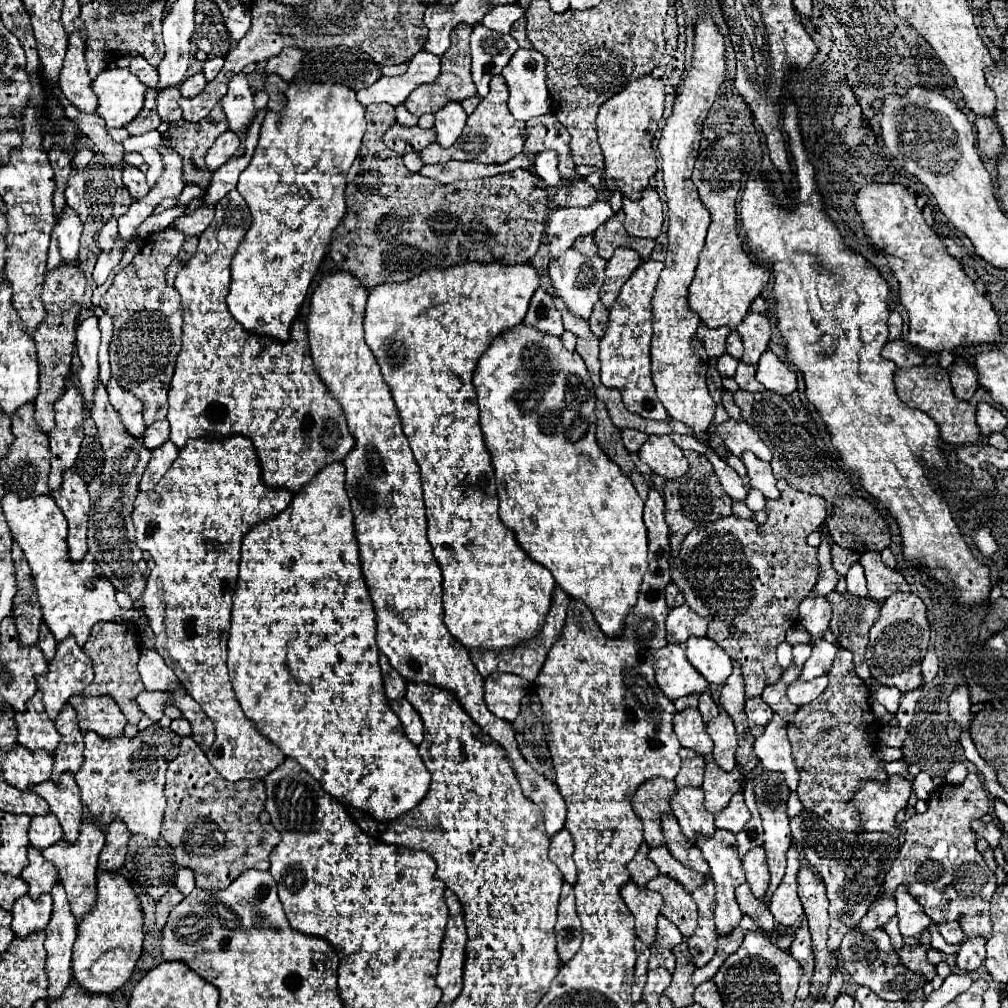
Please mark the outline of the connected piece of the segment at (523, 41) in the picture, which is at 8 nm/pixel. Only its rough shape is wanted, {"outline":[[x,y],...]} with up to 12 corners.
{"outline":[[525,19],[513,23],[511,37],[523,49],[531,49],[525,35]]}

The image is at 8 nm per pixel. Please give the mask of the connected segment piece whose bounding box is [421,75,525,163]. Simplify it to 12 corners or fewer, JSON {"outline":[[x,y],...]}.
{"outline":[[503,75],[449,147],[425,163],[505,163],[523,151],[525,123],[507,109]]}

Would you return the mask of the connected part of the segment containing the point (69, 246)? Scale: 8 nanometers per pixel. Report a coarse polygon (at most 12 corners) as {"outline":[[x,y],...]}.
{"outline":[[65,205],[57,215],[47,269],[77,263],[81,219]]}

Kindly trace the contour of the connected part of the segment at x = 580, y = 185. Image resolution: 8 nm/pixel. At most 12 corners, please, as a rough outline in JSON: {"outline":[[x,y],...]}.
{"outline":[[585,179],[563,183],[553,203],[559,207],[587,207],[597,201]]}

